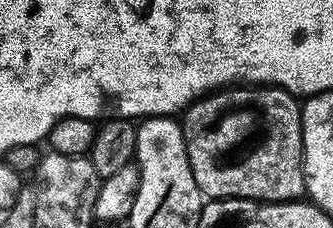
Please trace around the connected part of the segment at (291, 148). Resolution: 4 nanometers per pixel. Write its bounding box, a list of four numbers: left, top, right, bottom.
[182,86,305,202]

